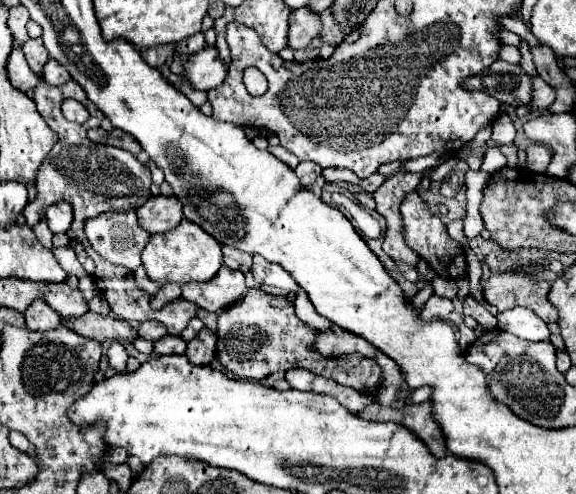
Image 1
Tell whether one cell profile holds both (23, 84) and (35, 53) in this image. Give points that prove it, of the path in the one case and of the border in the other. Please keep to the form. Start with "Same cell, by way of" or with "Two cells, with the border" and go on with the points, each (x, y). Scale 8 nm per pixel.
Two cells, with the border (21, 45), (25, 58), (27, 59), (28, 65), (31, 67), (31, 70), (35, 74), (41, 76)

